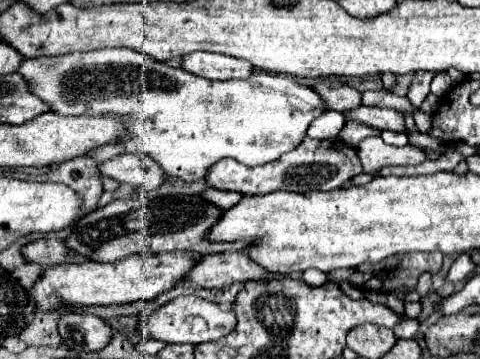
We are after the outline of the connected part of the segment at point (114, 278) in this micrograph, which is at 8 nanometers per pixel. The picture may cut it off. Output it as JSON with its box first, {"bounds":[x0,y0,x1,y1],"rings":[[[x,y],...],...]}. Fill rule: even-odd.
{"bounds":[28,253,200,311],"rings":[[[160,253],[160,255],[130,255],[126,259],[120,259],[116,263],[62,263],[56,267],[48,267],[40,279],[28,289],[28,299],[36,303],[38,311],[52,311],[60,309],[62,303],[66,305],[120,305],[120,303],[134,303],[142,299],[154,299],[164,291],[170,291],[182,277],[188,273],[188,269],[200,259],[198,253]]]}

